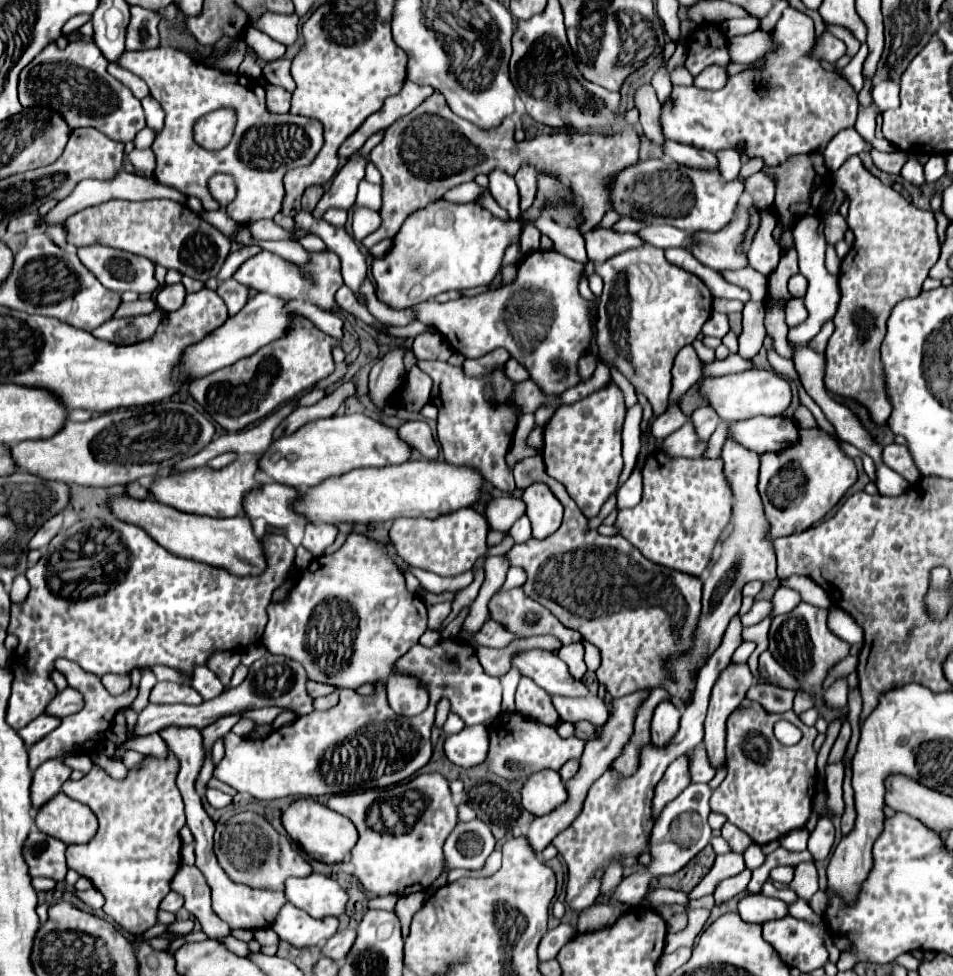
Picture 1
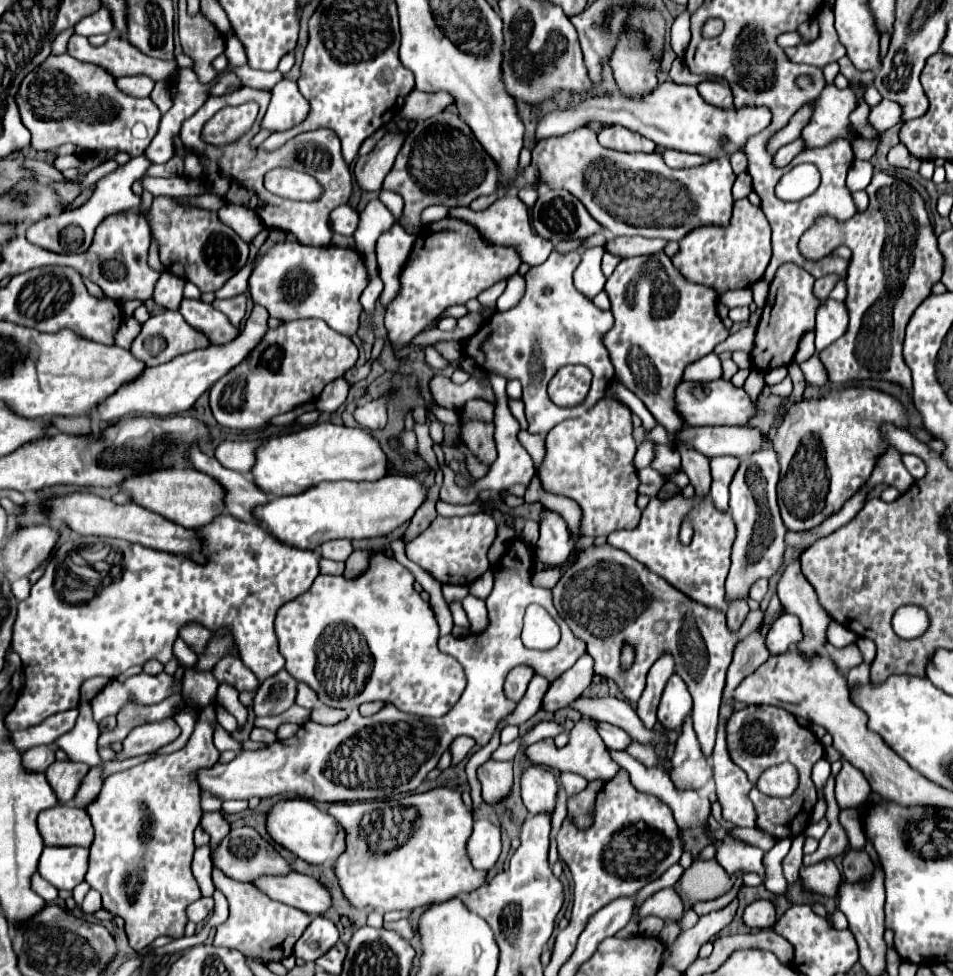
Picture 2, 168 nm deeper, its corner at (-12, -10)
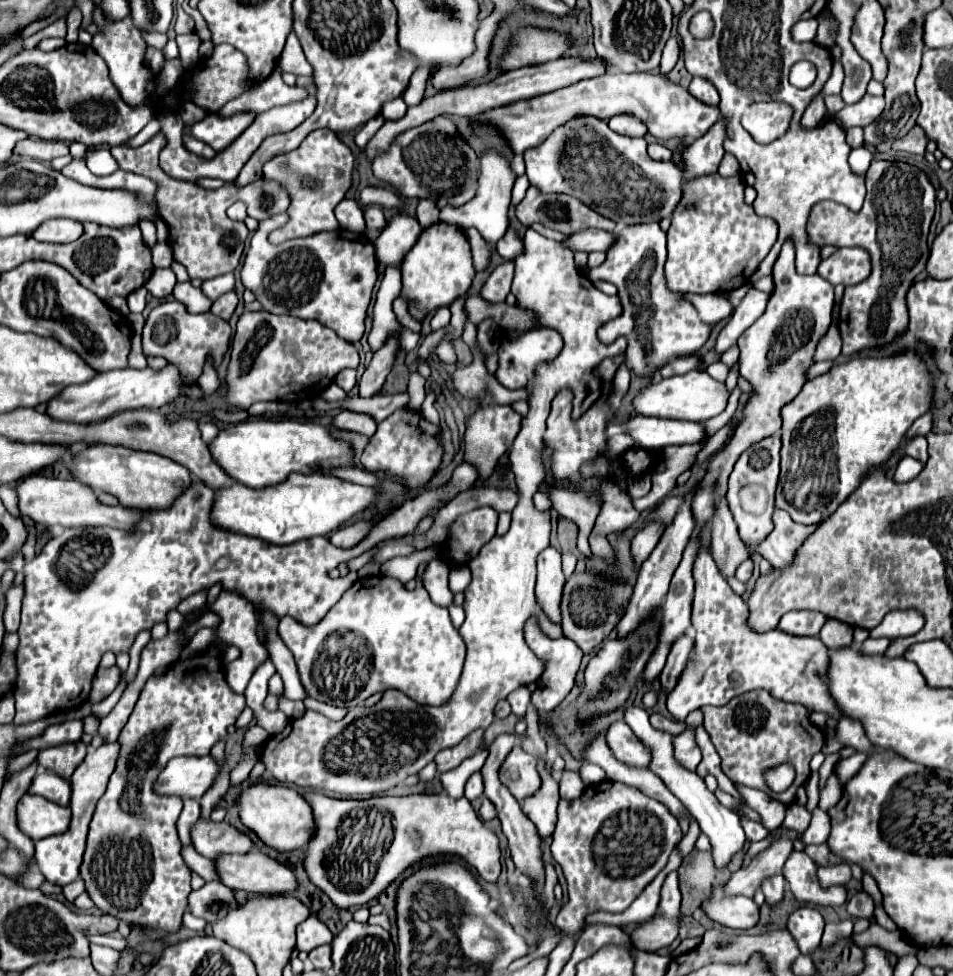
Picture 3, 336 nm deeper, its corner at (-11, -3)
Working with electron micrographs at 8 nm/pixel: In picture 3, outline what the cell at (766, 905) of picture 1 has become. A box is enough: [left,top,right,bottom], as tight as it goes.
[700,896,758,928]

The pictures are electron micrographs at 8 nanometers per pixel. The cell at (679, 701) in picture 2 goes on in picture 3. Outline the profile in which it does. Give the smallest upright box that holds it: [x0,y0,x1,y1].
[660,632,694,692]

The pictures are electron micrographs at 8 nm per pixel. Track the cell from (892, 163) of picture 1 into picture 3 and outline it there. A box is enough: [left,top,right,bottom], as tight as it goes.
[892,124,928,154]

